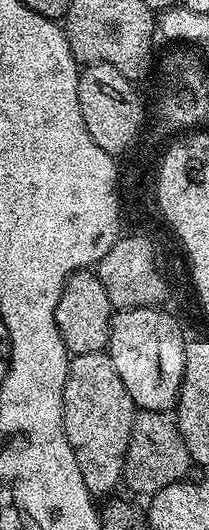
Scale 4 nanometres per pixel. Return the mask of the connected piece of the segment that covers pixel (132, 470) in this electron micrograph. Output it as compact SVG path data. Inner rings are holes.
M139 411L132 422L132 438L128 438L128 454L122 471L125 487L130 487L134 492L143 492L143 497L149 498L164 490L164 486L185 481L190 468L192 461L188 446L184 446L177 419L170 412Z

